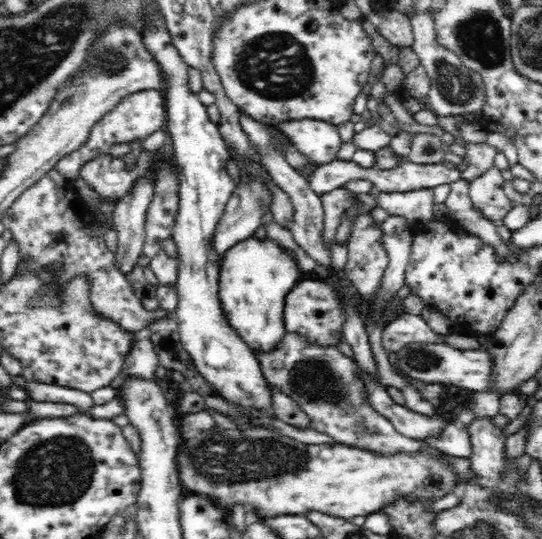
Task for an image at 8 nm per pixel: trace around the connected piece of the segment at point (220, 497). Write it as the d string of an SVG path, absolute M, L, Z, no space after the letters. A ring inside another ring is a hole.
M213 426L208 430L200 431L192 439L185 439L181 441L178 447L178 455L176 455L176 465L180 469L180 483L183 489L194 490L196 493L202 493L204 496L212 497L213 501L216 501L218 505L222 505L227 508L228 518L232 512L232 507L235 504L243 504L244 508L250 508L255 513L262 514L266 519L272 519L278 515L306 515L308 511L320 511L325 515L334 517L340 517L344 519L350 519L356 516L366 516L371 513L380 512L384 507L394 504L398 497L405 497L406 500L422 500L432 499L438 500L444 495L448 495L450 492L458 492L458 474L454 472L452 464L446 464L445 457L448 456L444 453L430 453L430 450L426 449L426 452L394 452L390 454L374 452L373 449L358 448L358 446L349 446L336 443L330 444L306 444L296 439L284 436L278 432L278 430L267 430L266 428L254 427L247 429L225 429L220 426Z

